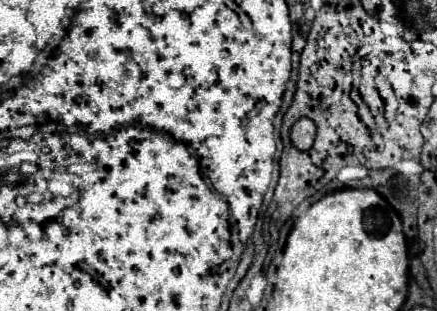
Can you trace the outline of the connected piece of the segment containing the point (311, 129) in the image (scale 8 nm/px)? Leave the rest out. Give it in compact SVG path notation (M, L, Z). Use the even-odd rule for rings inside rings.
M301 117L295 121L293 129L291 129L291 139L295 143L295 147L299 149L311 149L317 137L317 125L313 119L309 117Z

